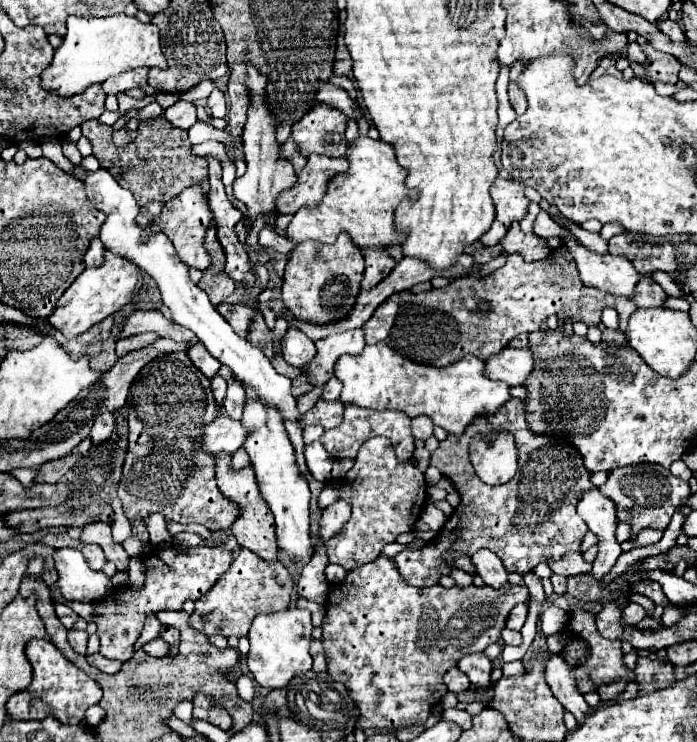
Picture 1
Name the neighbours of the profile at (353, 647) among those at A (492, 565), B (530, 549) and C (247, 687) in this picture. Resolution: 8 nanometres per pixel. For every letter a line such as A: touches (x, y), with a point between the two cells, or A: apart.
A: touches (496, 588)
B: touches (407, 581)
C: apart

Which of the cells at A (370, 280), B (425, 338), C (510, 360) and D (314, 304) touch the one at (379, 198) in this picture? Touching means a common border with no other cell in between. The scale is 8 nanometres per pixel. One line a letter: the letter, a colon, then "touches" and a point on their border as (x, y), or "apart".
A: touches (375, 248)
B: apart
C: apart
D: touches (334, 242)

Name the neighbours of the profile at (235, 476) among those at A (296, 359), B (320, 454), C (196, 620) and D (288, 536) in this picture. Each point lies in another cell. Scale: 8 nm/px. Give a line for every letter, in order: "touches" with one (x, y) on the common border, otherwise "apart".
A: apart
B: apart
C: touches (258, 554)
D: touches (267, 505)

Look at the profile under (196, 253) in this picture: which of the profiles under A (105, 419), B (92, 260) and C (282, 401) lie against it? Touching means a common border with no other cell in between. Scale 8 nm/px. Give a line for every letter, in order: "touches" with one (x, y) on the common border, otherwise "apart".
A: apart
B: apart
C: touches (170, 243)

